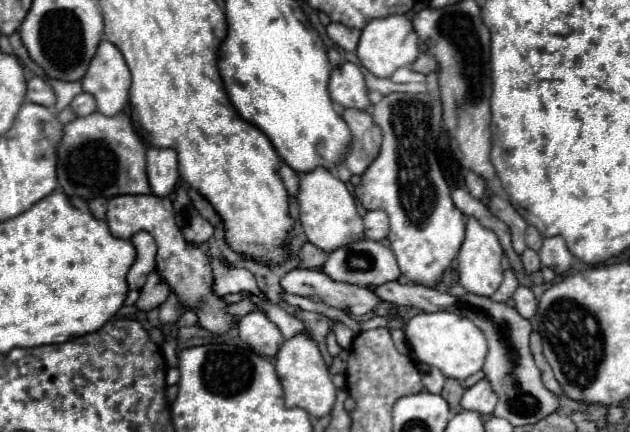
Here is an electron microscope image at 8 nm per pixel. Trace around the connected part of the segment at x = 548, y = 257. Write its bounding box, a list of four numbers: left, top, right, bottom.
[540,237,572,273]

